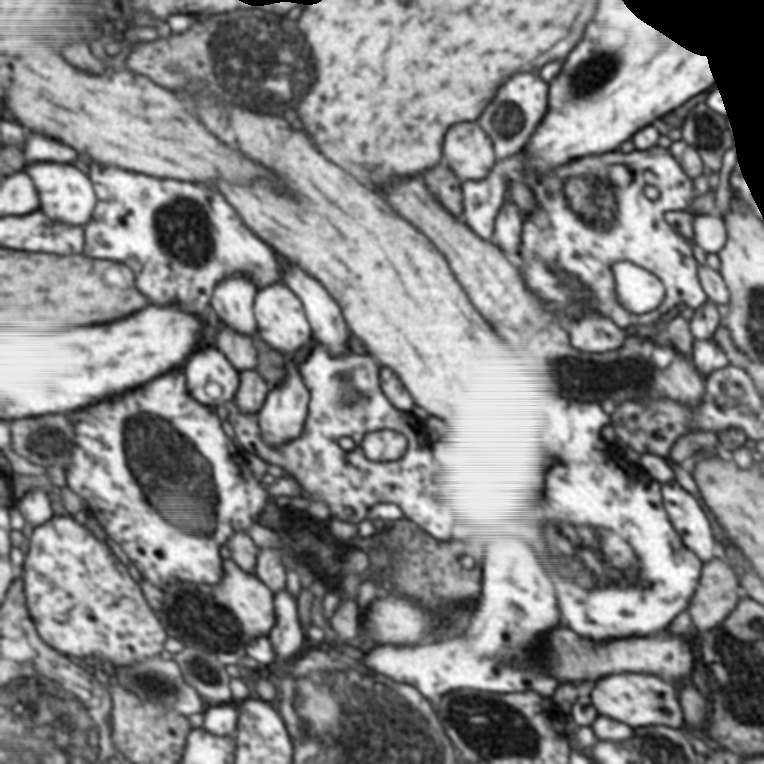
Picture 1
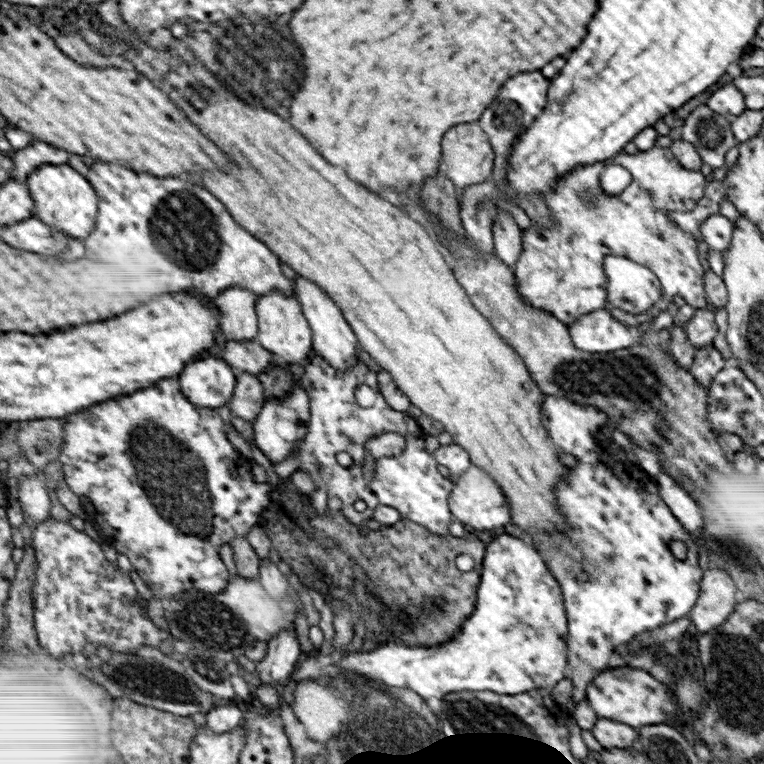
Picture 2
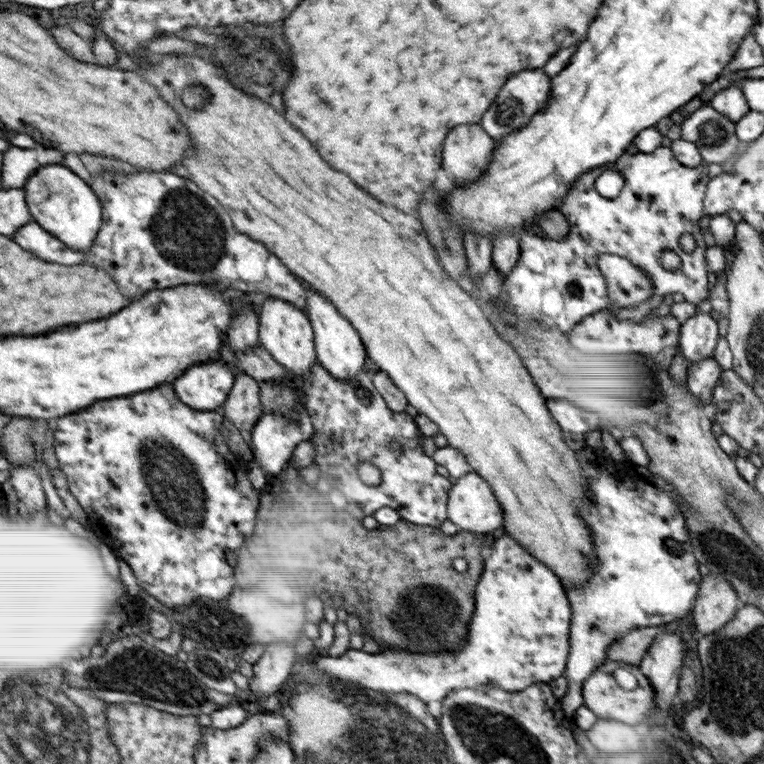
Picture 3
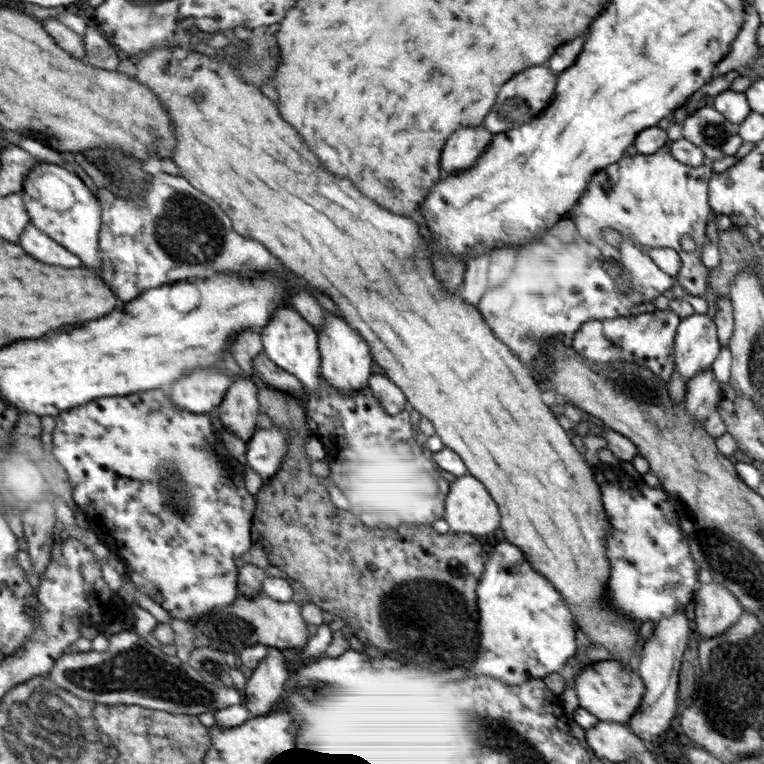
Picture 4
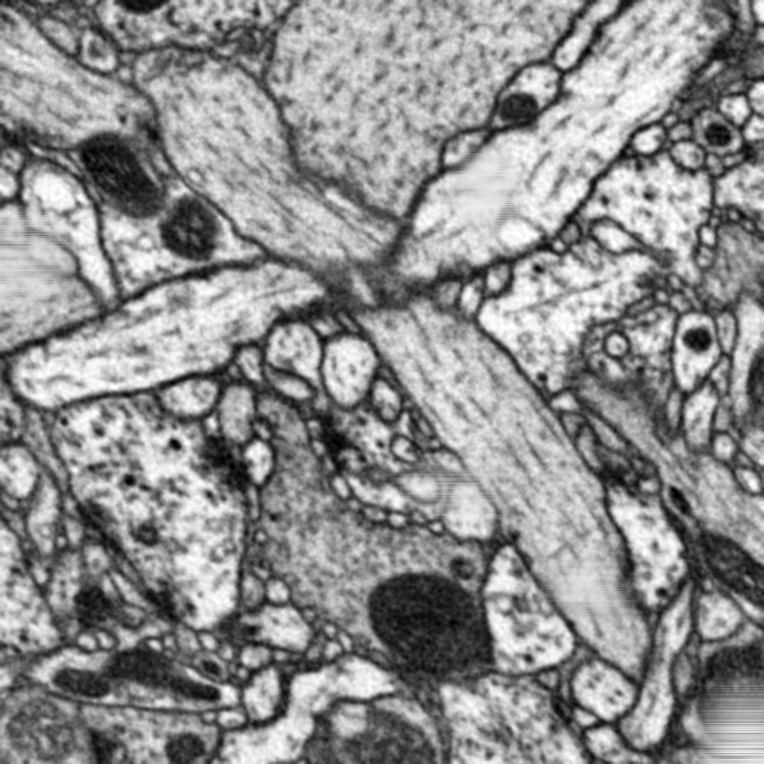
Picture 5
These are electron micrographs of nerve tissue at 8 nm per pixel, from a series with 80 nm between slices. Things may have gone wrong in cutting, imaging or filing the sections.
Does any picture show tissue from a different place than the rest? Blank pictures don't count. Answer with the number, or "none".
none

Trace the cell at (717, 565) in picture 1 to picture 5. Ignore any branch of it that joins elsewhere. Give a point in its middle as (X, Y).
(719, 617)

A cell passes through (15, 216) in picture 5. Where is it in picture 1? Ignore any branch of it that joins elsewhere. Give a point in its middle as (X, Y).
(18, 196)

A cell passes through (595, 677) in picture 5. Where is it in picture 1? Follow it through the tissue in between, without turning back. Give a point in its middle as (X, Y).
(636, 700)

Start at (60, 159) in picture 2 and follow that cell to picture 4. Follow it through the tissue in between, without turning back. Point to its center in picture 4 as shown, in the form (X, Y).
(17, 164)

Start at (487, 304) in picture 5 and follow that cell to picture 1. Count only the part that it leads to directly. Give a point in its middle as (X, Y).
(582, 224)

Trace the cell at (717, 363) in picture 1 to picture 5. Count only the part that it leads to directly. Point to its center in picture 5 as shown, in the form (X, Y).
(699, 409)

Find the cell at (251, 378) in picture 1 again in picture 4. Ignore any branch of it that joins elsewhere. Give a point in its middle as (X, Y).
(238, 414)

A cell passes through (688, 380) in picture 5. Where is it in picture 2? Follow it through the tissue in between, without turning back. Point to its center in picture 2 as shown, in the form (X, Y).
(701, 331)

